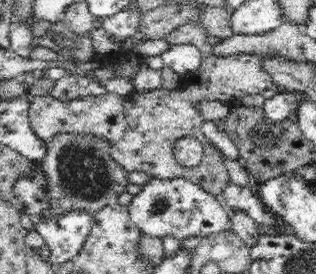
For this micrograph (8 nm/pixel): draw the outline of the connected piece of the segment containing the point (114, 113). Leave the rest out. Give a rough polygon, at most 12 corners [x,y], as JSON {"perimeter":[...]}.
{"perimeter":[[108,92],[63,101],[30,96],[33,130],[97,132],[126,130],[126,97]]}

